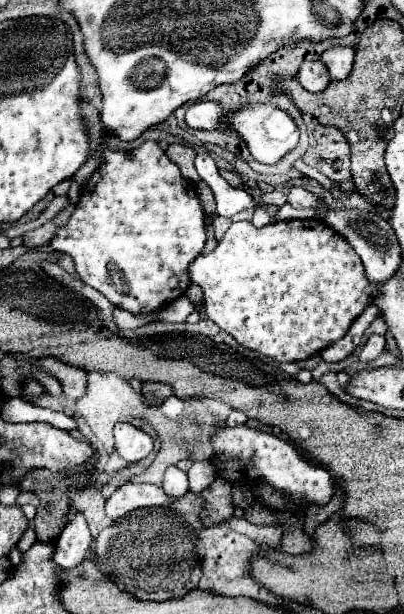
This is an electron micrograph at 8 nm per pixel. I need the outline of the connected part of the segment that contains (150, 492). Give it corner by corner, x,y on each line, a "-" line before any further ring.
127,482
119,486
105,504
105,513
113,521
127,515
127,512
143,507
163,506
173,498
154,484
133,484

